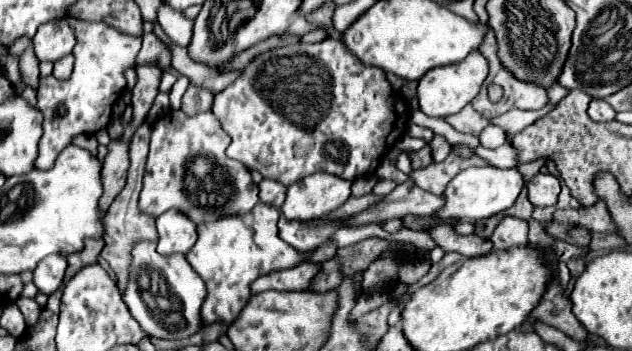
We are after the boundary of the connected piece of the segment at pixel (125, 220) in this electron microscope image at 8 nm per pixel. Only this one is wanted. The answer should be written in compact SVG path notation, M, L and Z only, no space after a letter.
M141 124L137 128L137 132L131 138L131 146L129 146L129 158L131 158L131 168L129 168L129 176L127 176L127 184L125 188L117 194L117 198L113 200L113 204L107 210L107 218L105 218L105 248L101 250L101 256L109 262L111 270L115 270L117 274L117 286L121 292L125 292L125 286L129 282L129 262L131 262L131 250L137 242L157 242L156 219L153 216L143 214L137 208L137 200L139 200L139 192L141 192L141 180L143 180L143 172L145 172L145 162L147 162L147 152L149 152L149 134L151 134L151 124Z

